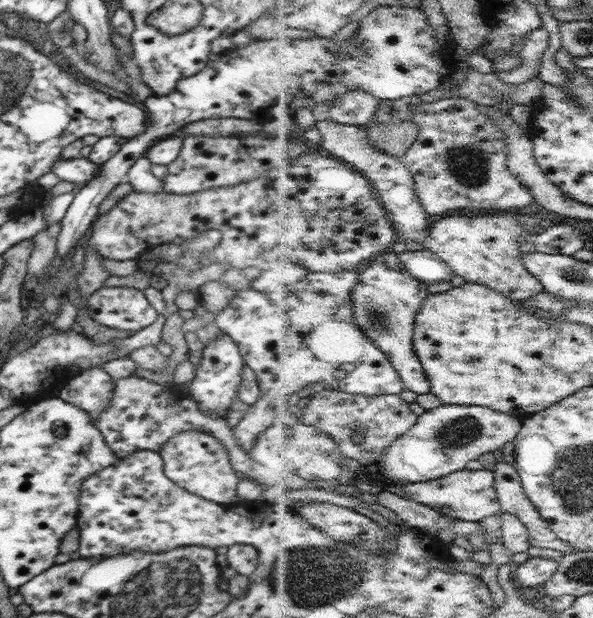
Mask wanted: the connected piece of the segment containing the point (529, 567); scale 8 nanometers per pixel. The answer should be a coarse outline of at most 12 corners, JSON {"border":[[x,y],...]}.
{"border":[[530,557],[515,566],[515,579],[541,589],[552,580],[561,562]]}

